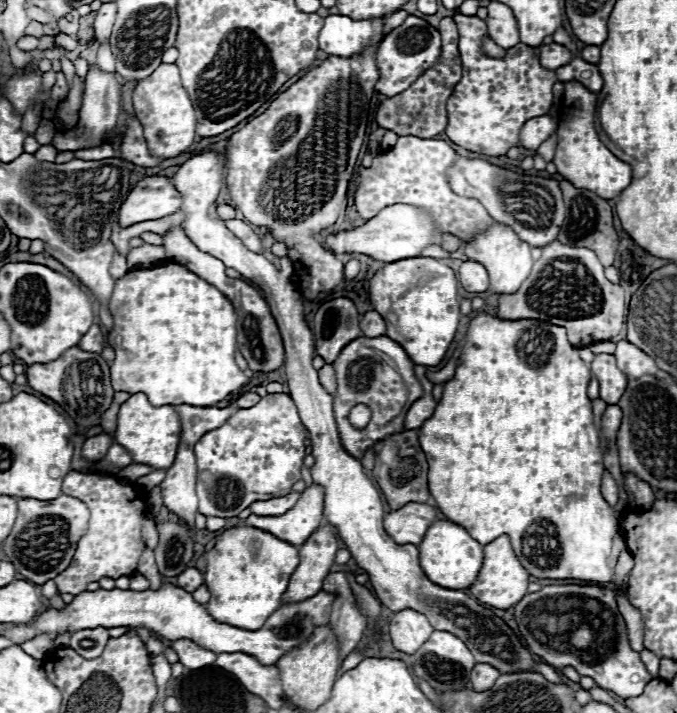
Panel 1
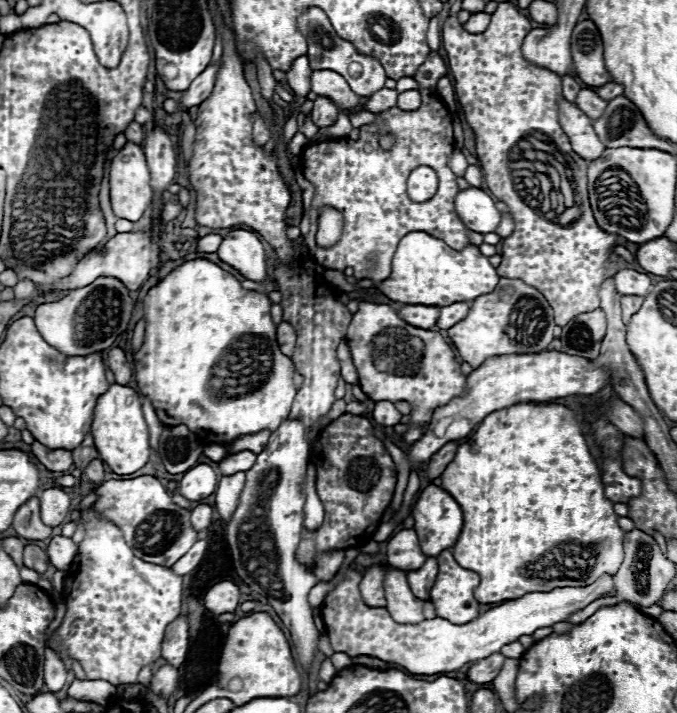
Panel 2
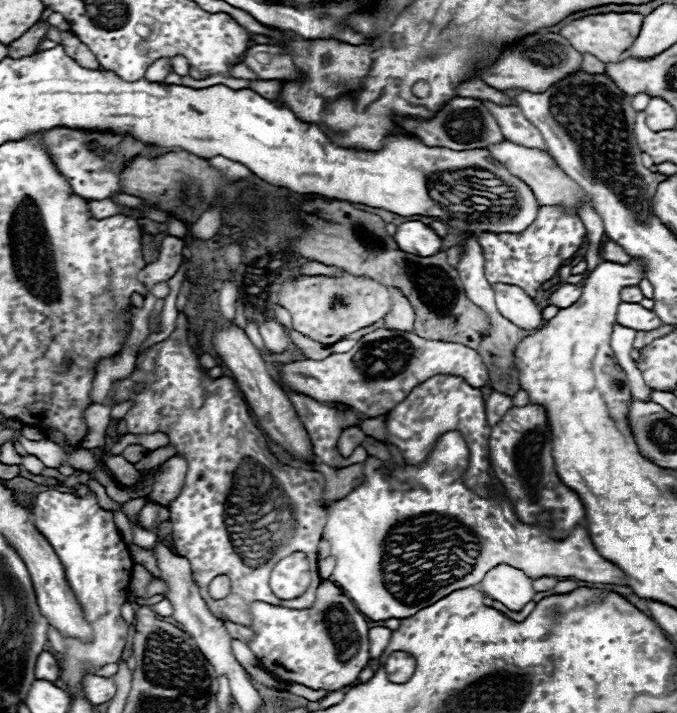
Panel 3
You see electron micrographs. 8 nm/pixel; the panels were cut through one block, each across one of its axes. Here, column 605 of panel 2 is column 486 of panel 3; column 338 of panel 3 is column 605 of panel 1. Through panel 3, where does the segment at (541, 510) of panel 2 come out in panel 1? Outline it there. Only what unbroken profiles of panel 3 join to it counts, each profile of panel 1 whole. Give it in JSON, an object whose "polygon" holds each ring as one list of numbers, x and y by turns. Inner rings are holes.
{"polygon":[[481,313,471,320,466,336,468,338,464,344,464,352,460,356,462,362,456,368,456,374,450,382,444,384,444,394,442,394,440,404,436,406,432,418,428,418,424,422,424,426,420,428,422,450,426,452,428,462,432,458,430,492,434,496,438,508,454,524,466,528,468,534,482,546,492,542,494,538,506,534,512,542,516,556,520,558,522,566,528,570,530,576,556,578,556,580,580,580,586,584,608,586,614,576,614,570,608,566,608,558,612,554,612,536,618,530,618,520,614,518,610,504,600,494,600,478,604,472,604,464,602,464,598,432,592,424,592,402,586,394,588,384,590,384,590,368,580,360,578,348,566,340,566,330,562,330,562,326,554,326,548,322,540,322,540,320,507,321]]}

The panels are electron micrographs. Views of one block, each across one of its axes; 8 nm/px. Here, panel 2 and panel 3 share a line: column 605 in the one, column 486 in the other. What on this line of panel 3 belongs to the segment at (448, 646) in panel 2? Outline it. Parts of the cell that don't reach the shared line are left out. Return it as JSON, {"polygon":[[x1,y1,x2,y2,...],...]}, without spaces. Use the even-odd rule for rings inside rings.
{"polygon":[[496,566,496,570,490,570,480,582,478,590,514,612,520,612,536,594,532,580,522,570,512,566]]}

